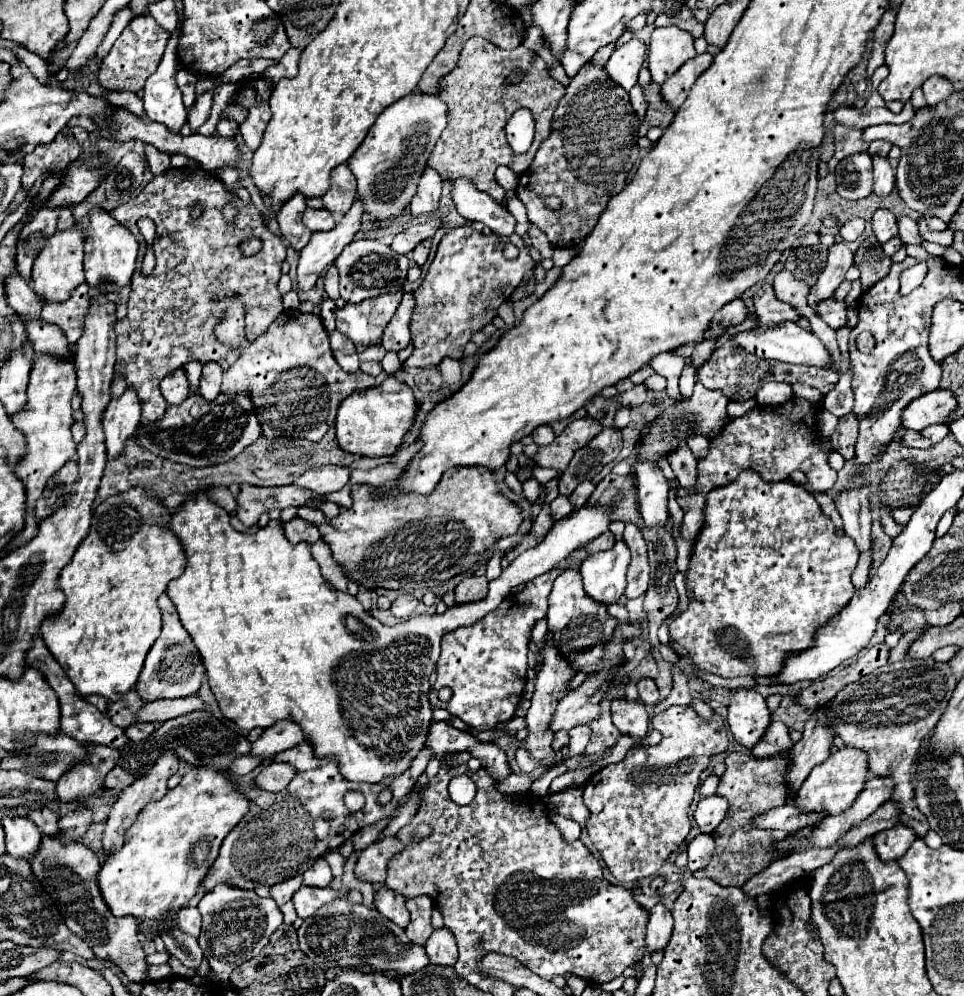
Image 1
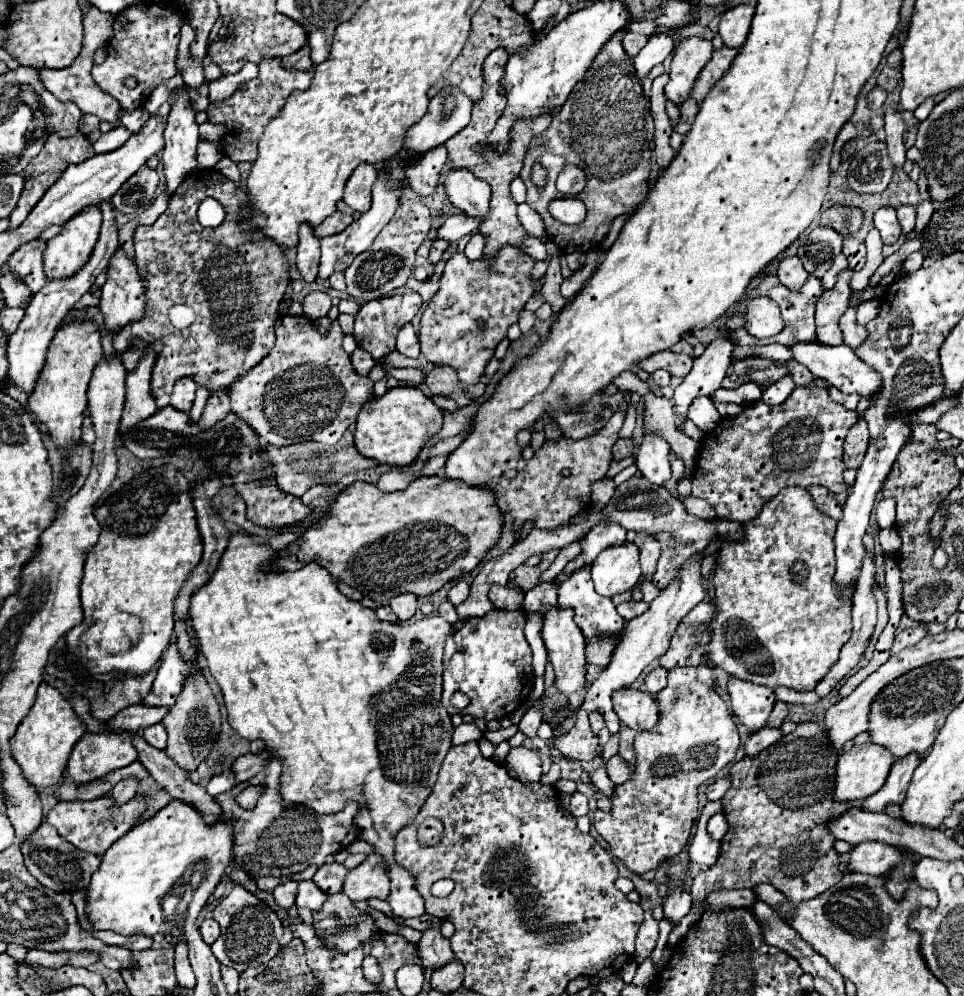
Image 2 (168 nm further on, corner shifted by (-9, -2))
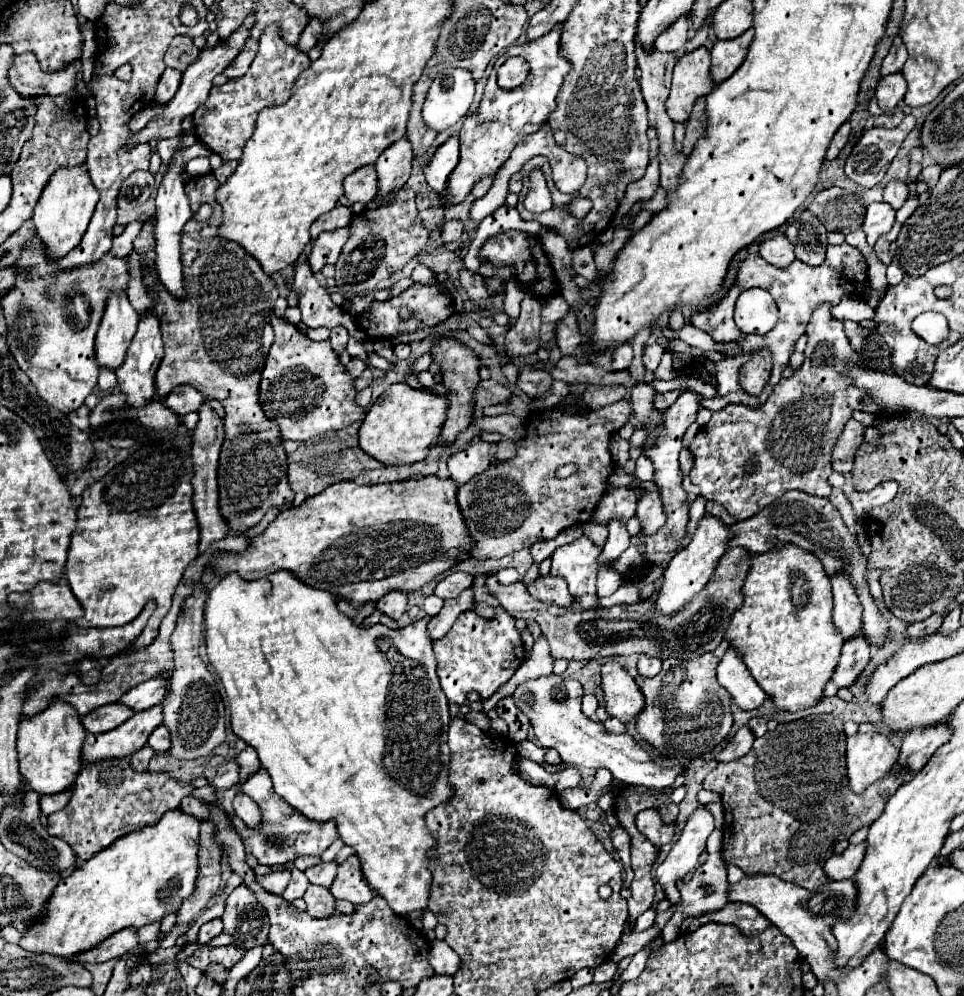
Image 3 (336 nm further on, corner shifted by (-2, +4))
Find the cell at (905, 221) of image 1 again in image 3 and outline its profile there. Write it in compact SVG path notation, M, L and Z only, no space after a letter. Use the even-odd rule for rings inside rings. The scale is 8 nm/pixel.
M897 179L889 181L883 191L883 201L889 203L893 209L899 209L905 203L905 199L907 199L907 183Z

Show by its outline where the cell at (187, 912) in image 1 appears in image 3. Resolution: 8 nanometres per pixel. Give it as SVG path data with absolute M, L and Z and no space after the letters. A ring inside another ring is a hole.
M213 919L209 923L205 923L199 931L199 943L209 943L213 937L217 937L223 931L223 923L221 919Z

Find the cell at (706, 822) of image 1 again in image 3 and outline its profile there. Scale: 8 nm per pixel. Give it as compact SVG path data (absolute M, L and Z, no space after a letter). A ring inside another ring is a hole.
M695 809L685 829L679 837L679 841L669 851L667 859L657 865L657 879L665 889L667 899L675 905L679 901L679 889L675 887L677 879L683 879L691 869L697 867L699 855L705 851L705 841L713 831L713 815L709 809Z

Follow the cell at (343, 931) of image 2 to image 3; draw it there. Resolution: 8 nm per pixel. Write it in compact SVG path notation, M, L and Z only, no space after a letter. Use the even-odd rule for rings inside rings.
M309 885L303 895L303 901L307 903L307 913L315 919L329 917L331 913L335 913L335 897L325 887Z

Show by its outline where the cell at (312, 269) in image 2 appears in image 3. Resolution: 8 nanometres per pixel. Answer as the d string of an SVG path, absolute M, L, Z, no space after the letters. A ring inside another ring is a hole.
M299 263L297 265L291 289L299 295L301 321L307 327L311 327L311 329L317 329L317 327L327 327L327 329L345 327L351 337L363 339L365 333L357 325L357 319L353 315L349 315L343 307L339 307L331 301L327 289L319 285L313 271L309 269L309 263Z

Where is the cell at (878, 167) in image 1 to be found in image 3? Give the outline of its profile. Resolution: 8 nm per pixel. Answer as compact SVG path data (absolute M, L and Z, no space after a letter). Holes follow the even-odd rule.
M901 71L891 73L881 77L877 91L875 91L875 99L879 103L879 109L887 115L893 115L893 109L897 107L897 103L905 97L907 93L907 81L903 77Z

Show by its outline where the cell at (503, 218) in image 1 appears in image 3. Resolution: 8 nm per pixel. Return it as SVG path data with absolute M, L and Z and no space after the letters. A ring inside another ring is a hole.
M453 135L435 151L431 161L423 169L423 175L435 193L439 195L445 193L447 179L457 163L459 163L459 137Z

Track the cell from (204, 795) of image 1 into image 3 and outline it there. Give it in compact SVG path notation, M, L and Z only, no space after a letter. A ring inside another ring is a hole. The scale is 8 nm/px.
M175 809L165 813L159 823L117 839L113 845L109 845L109 849L97 853L93 859L77 867L67 879L59 881L41 913L41 919L29 925L29 931L23 935L19 945L27 951L73 959L75 955L97 947L107 937L125 927L143 927L161 921L171 911L177 911L183 899L189 897L195 887L199 825L201 823L195 817L189 817L187 813L181 813L181 809Z

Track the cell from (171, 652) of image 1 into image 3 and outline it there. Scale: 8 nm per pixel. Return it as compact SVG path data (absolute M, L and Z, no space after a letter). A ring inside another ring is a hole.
M161 677L149 679L147 683L139 683L131 691L121 697L121 705L131 707L133 711L145 711L165 699L165 681Z

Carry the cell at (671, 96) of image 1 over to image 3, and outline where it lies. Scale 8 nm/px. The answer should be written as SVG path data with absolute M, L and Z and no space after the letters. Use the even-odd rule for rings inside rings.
M747 29L743 35L731 39L731 41L717 41L713 51L711 51L711 59L713 59L713 67L711 67L711 77L715 83L725 81L727 77L731 77L731 73L735 73L739 69L739 65L745 61L745 53L753 41L753 29Z

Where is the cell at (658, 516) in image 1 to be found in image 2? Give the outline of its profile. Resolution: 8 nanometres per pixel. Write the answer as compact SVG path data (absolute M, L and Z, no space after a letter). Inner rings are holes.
M644 433L644 441L636 453L636 467L638 471L654 485L664 485L670 479L670 461L668 461L670 445L654 437L650 433Z

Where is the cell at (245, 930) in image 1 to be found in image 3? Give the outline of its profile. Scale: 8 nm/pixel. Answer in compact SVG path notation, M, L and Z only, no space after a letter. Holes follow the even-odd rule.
M239 885L227 897L227 907L221 919L225 925L225 933L229 933L233 941L237 941L237 945L245 945L247 949L251 949L267 941L267 933L271 927L269 917L255 899L255 893L245 885Z

